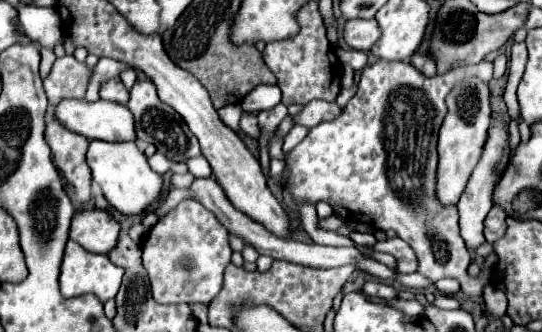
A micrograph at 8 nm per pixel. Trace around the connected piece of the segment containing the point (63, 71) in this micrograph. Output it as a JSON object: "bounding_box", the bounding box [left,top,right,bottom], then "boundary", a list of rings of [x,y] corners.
{"bounding_box":[43,54,87,110],"boundary":[[[65,54],[63,58],[55,60],[49,76],[43,80],[49,98],[49,110],[53,110],[55,104],[59,104],[59,100],[85,97],[87,82],[75,84],[73,81],[73,70],[76,70],[77,63],[80,62],[75,56]]]}

